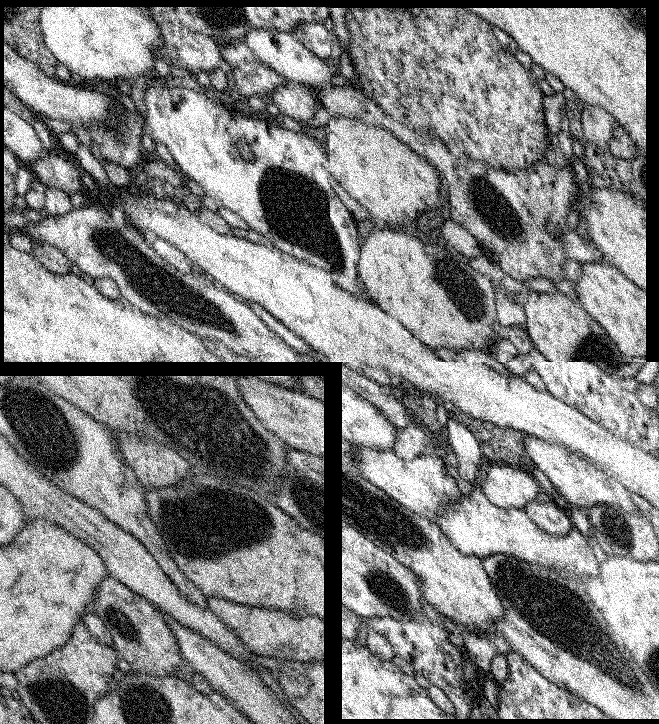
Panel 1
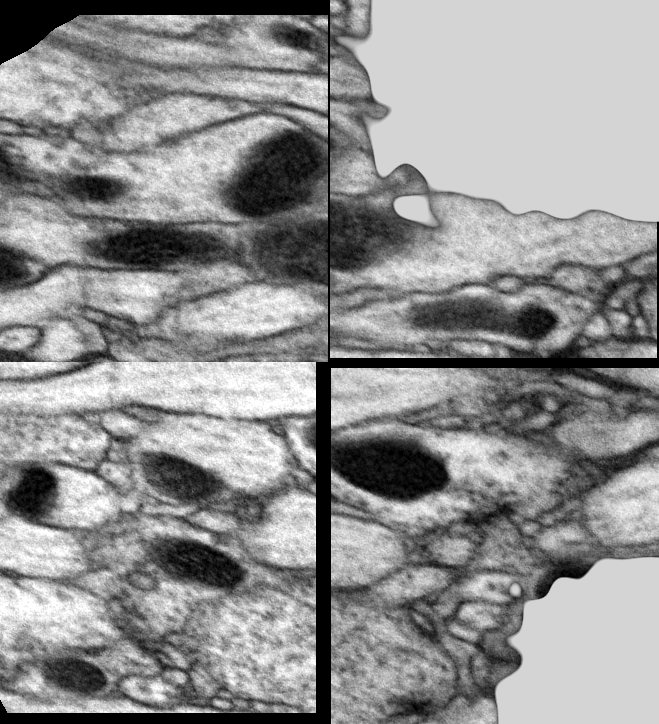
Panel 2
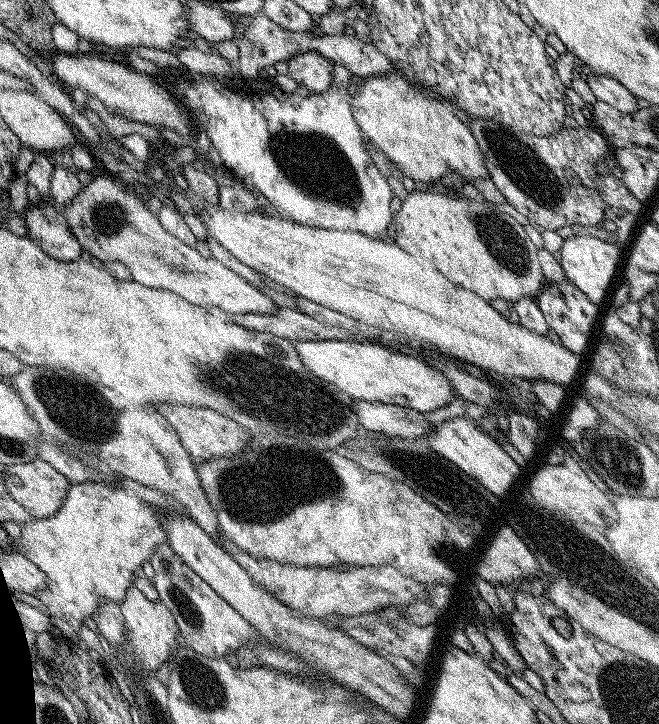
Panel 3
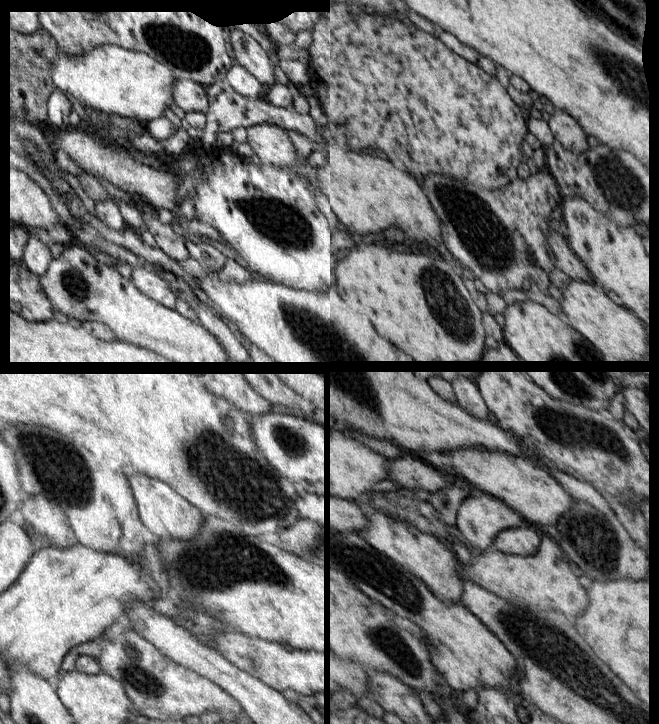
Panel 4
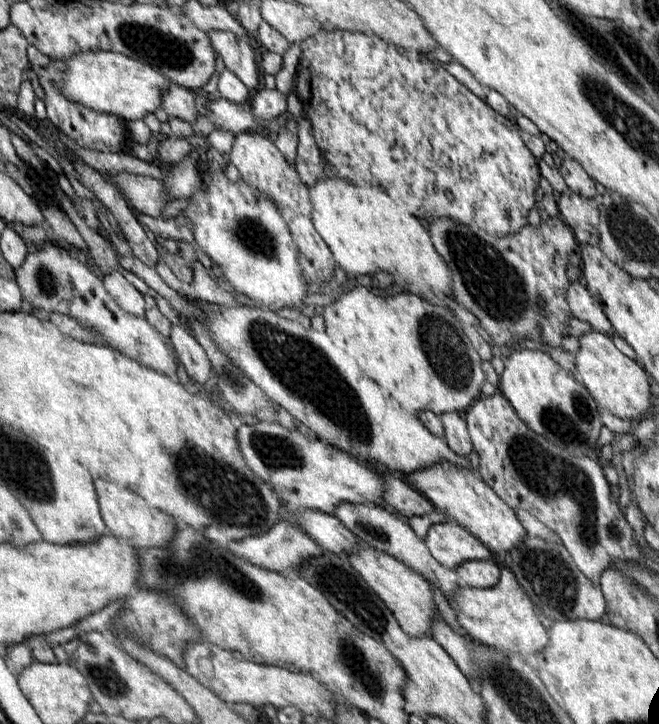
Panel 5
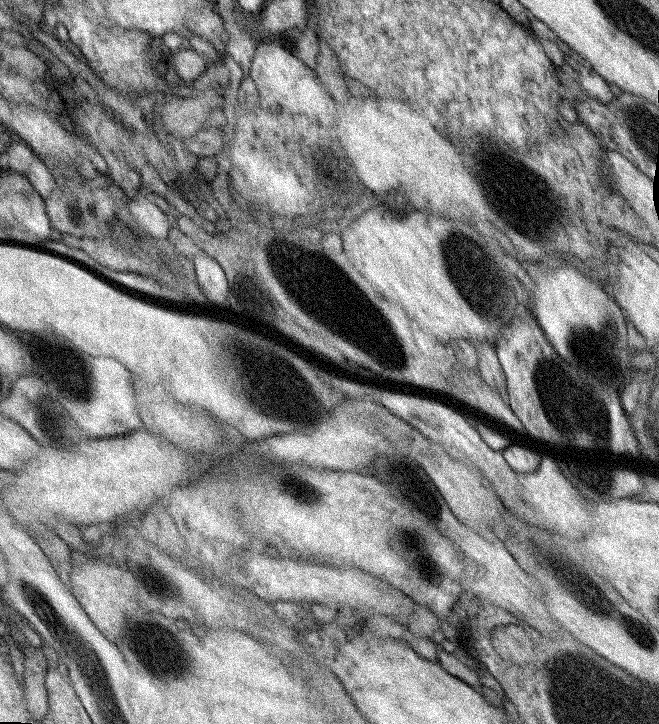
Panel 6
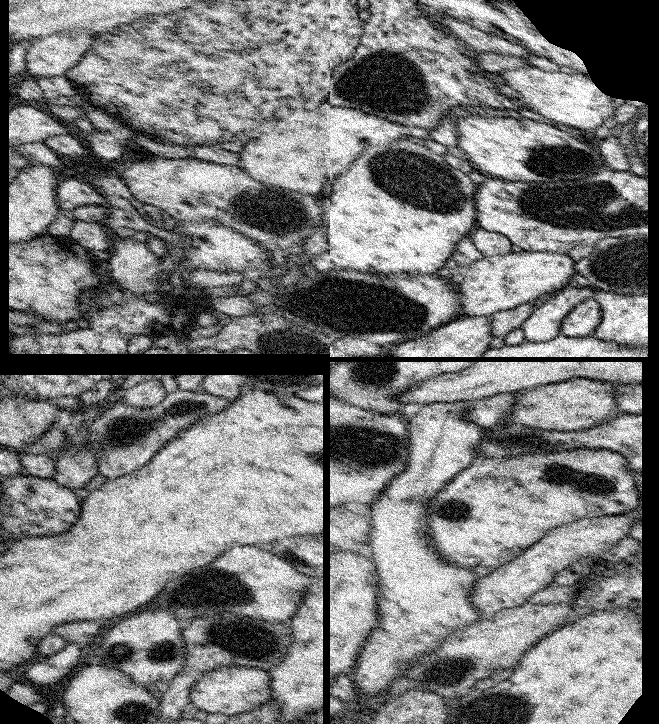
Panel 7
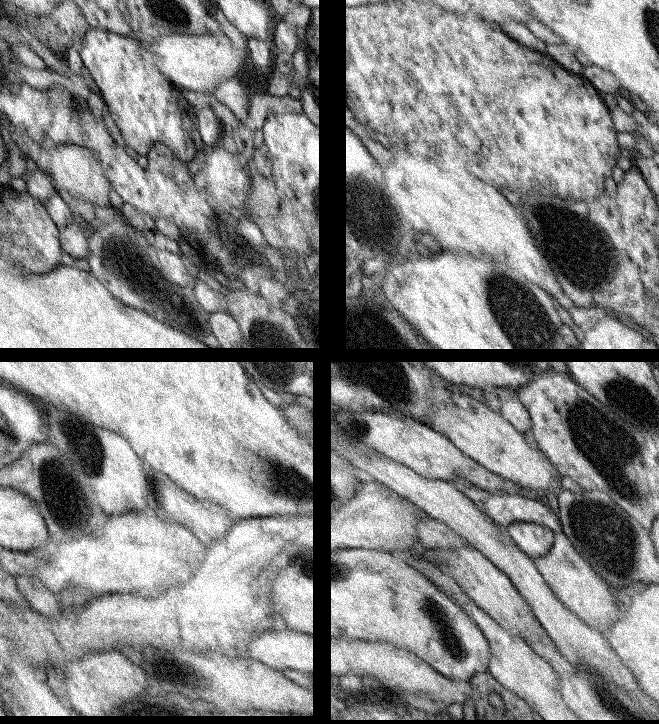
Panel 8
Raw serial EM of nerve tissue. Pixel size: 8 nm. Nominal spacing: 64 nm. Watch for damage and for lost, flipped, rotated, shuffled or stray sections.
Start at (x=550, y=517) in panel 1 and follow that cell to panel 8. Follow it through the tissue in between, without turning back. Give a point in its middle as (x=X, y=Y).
(x=533, y=542)

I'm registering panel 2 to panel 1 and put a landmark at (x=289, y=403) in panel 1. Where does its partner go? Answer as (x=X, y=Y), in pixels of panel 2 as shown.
(x=292, y=317)

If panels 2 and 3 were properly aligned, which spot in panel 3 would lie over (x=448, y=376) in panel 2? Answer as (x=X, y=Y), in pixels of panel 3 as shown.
(x=207, y=223)

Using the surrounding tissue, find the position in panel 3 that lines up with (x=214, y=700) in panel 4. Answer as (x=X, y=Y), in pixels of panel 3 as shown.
(x=256, y=645)

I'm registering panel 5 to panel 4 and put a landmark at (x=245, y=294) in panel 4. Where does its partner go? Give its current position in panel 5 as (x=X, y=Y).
(x=212, y=307)

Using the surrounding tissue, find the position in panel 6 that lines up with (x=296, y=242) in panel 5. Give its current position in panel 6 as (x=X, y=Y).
(x=313, y=155)

